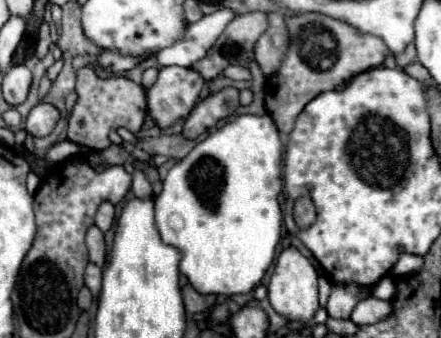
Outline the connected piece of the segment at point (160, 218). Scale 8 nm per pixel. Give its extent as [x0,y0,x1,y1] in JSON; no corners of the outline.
[155,115,283,295]

